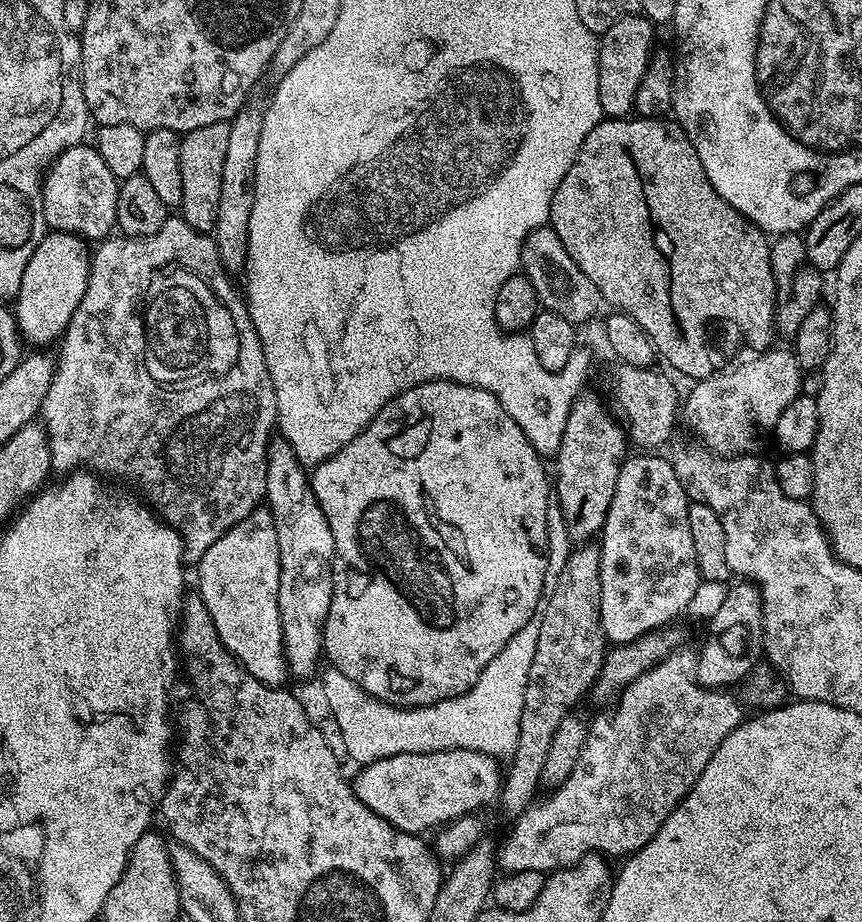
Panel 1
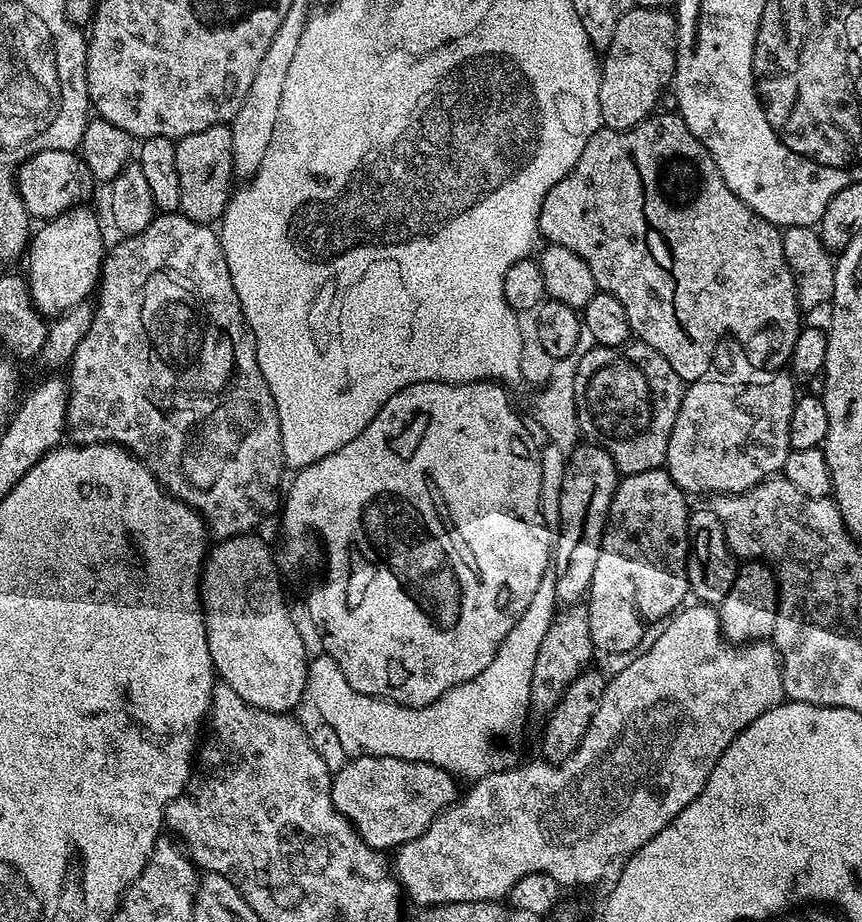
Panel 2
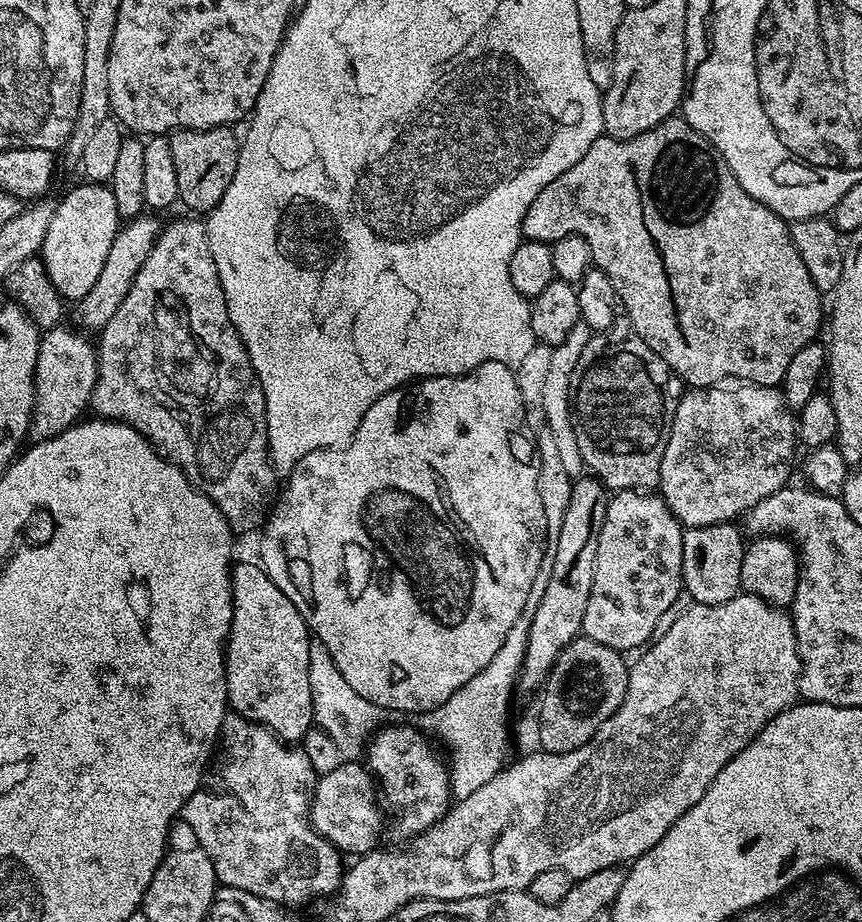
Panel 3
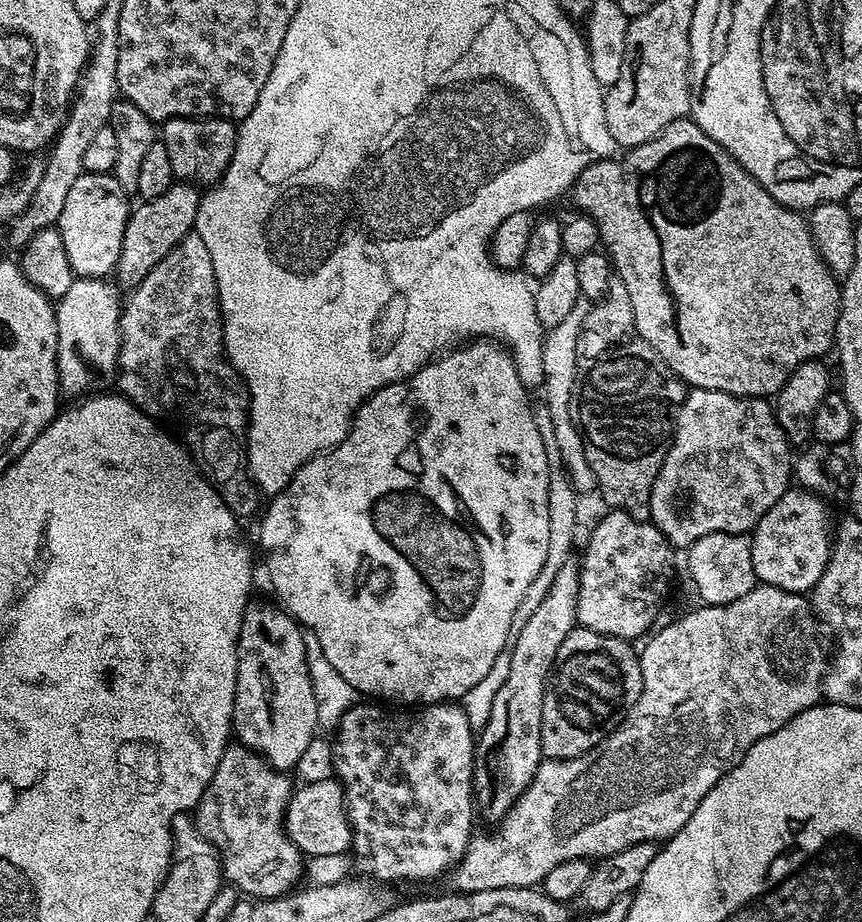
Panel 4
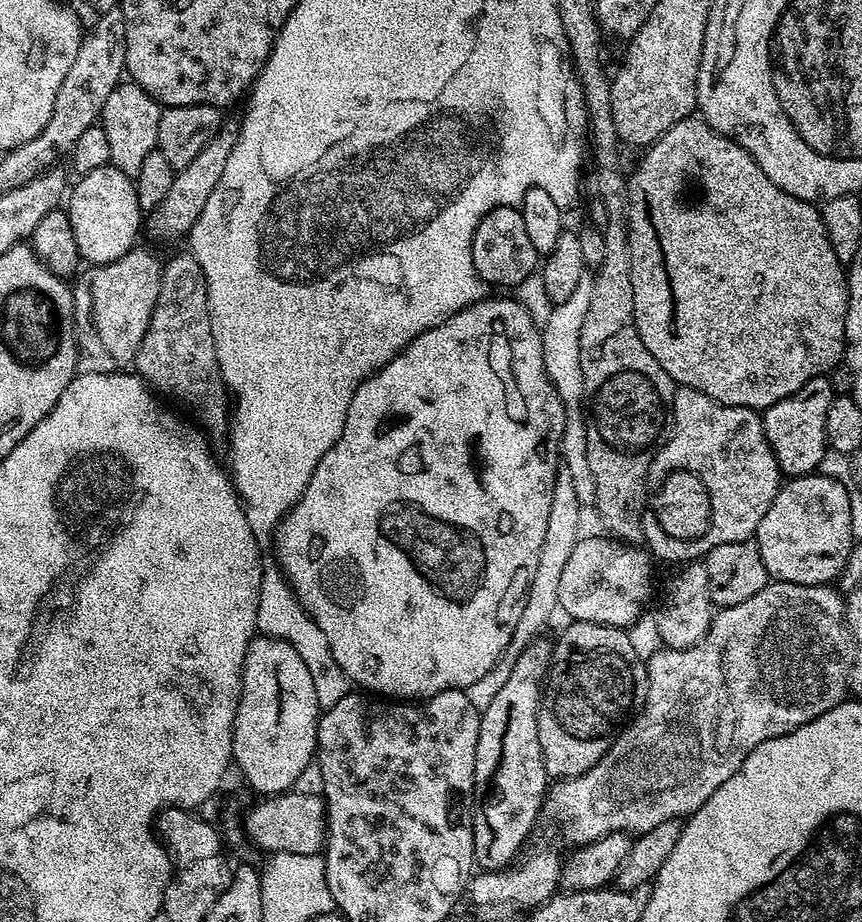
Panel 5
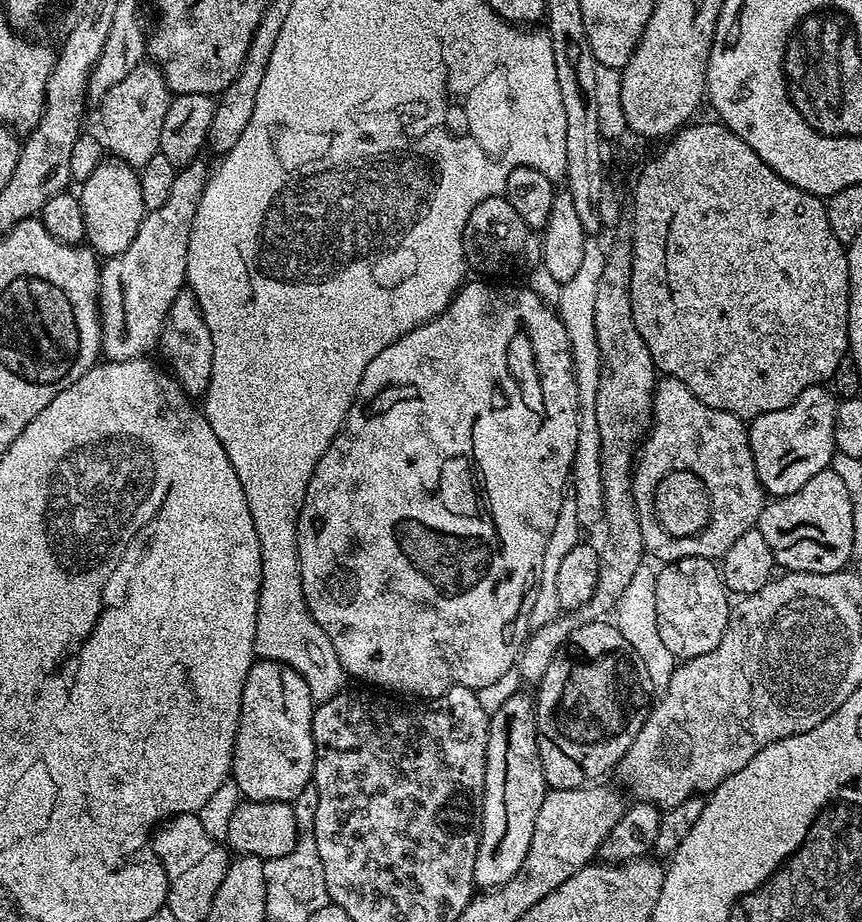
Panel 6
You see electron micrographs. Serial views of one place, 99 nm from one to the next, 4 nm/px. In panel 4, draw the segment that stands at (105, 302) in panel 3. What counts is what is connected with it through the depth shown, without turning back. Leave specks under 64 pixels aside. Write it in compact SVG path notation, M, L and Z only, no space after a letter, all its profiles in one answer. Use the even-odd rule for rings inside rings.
M174 182L166 194L158 194L158 198L137 203L137 208L135 205L129 211L126 234L122 234L122 254L118 254L114 273L115 283L121 289L137 288L146 274L150 274L150 270L154 270L154 266L158 266L158 262L162 262L162 258L174 250L174 246L190 235L196 226L201 199L202 192L197 185Z

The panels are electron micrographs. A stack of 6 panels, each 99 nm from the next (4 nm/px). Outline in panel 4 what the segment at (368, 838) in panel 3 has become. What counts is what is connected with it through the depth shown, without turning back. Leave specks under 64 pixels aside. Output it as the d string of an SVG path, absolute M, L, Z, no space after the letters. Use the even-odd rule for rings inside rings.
M330 777L318 782L303 783L293 791L284 816L288 837L307 857L346 854L351 849L352 827L344 804L344 788L339 780Z

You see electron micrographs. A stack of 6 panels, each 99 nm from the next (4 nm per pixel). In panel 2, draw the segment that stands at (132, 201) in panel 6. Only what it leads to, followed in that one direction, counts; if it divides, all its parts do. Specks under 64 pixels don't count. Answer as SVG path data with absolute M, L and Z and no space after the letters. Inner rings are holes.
M75 206L66 209L60 216L56 216L50 220L45 220L39 226L40 229L33 231L30 236L30 243L26 249L26 257L28 256L28 272L26 271L26 279L30 290L32 291L32 300L36 303L36 308L40 311L40 315L45 318L55 318L62 315L66 310L70 310L70 306L78 306L78 302L88 300L89 297L97 291L100 282L100 267L104 264L106 255L106 243L104 244L104 232L100 229L100 220L96 217L96 212L89 206Z

